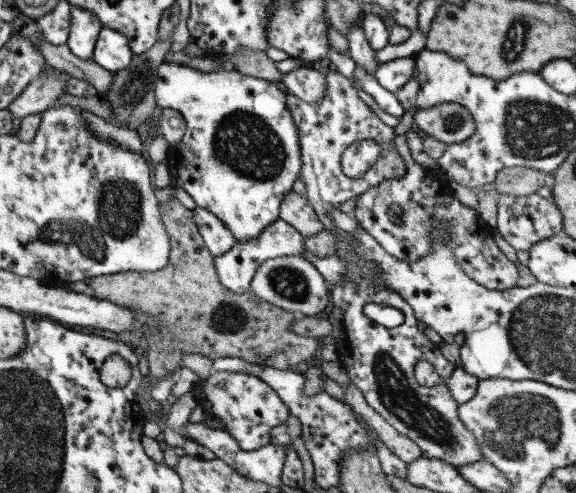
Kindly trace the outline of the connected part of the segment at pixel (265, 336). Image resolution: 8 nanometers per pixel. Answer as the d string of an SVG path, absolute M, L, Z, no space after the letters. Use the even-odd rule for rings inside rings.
M171 197L167 201L158 203L158 210L160 211L160 220L163 222L163 226L167 234L167 240L169 240L169 256L167 256L167 265L165 265L164 268L154 272L137 273L134 271L126 271L113 275L89 277L89 279L85 279L85 284L89 284L89 295L98 299L107 300L107 302L115 304L115 306L121 306L121 308L129 308L131 312L141 312L141 314L145 314L145 316L147 316L147 322L149 322L149 324L159 324L159 326L162 327L160 328L160 334L158 334L158 336L154 336L154 332L148 332L148 330L145 330L145 338L147 338L149 348L149 351L146 354L149 379L161 379L161 377L165 377L165 374L169 375L169 373L175 369L175 366L180 364L181 354L183 353L201 354L210 359L233 356L235 358L240 358L241 360L251 362L252 364L263 365L265 367L283 371L289 371L291 367L295 367L296 365L298 365L298 367L304 367L314 357L316 357L320 342L315 338L299 336L290 329L290 324L292 324L294 318L296 317L294 314L283 312L281 308L277 308L271 304L268 304L267 302L263 303L260 299L258 299L257 296L254 296L249 289L245 292L241 292L241 294L237 294L237 292L231 292L224 286L221 286L221 283L219 283L219 278L215 273L213 256L209 254L207 248L205 248L203 244L201 236L197 233L197 225L193 222L192 212L187 207L181 206L177 200Z

